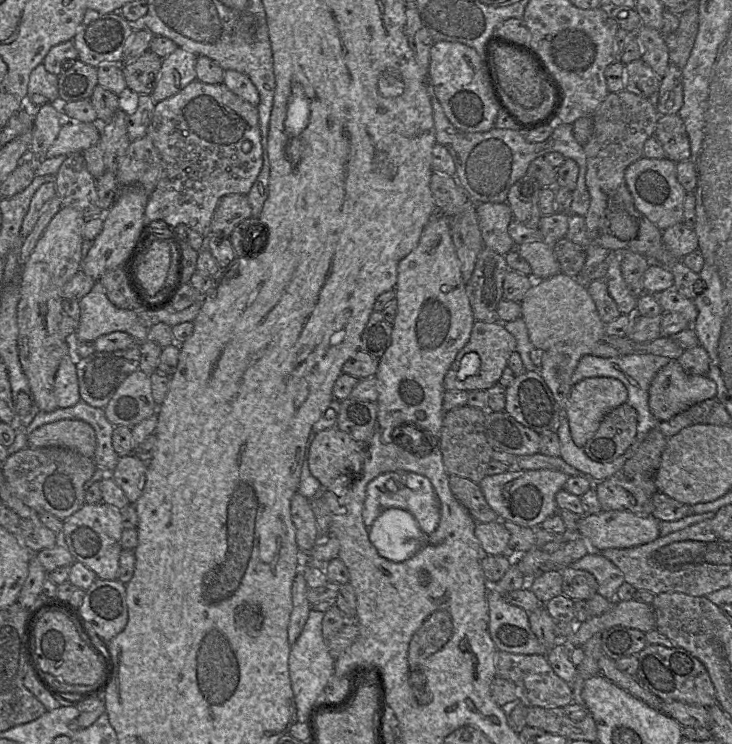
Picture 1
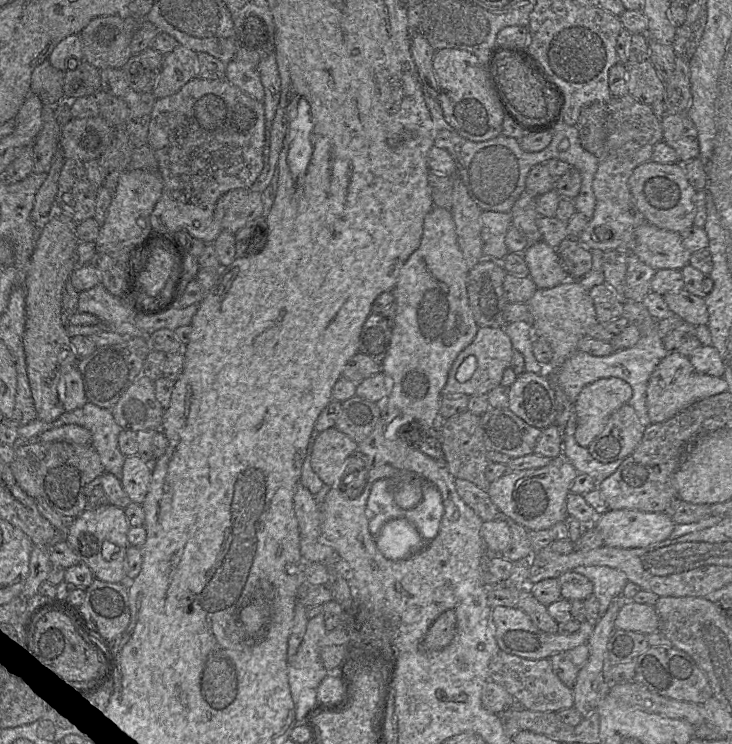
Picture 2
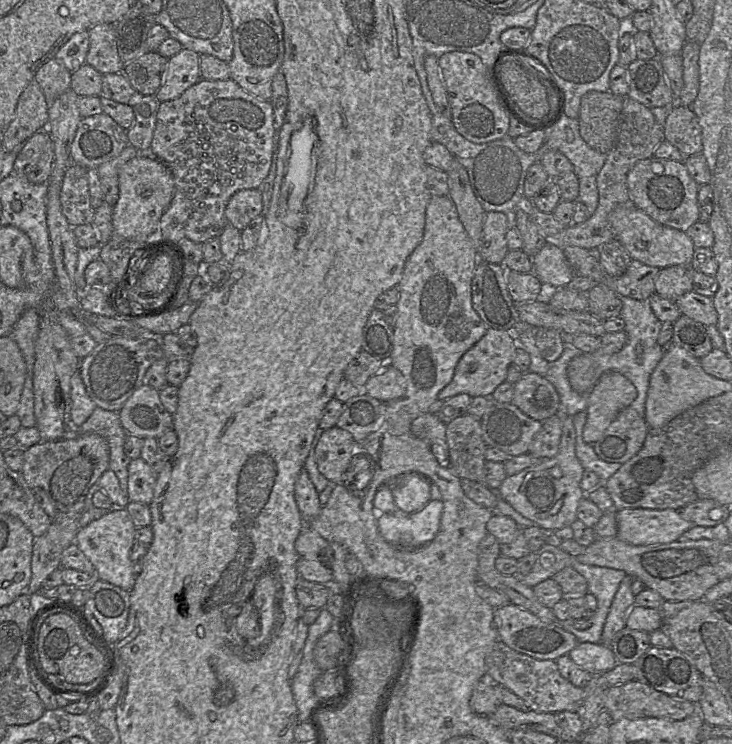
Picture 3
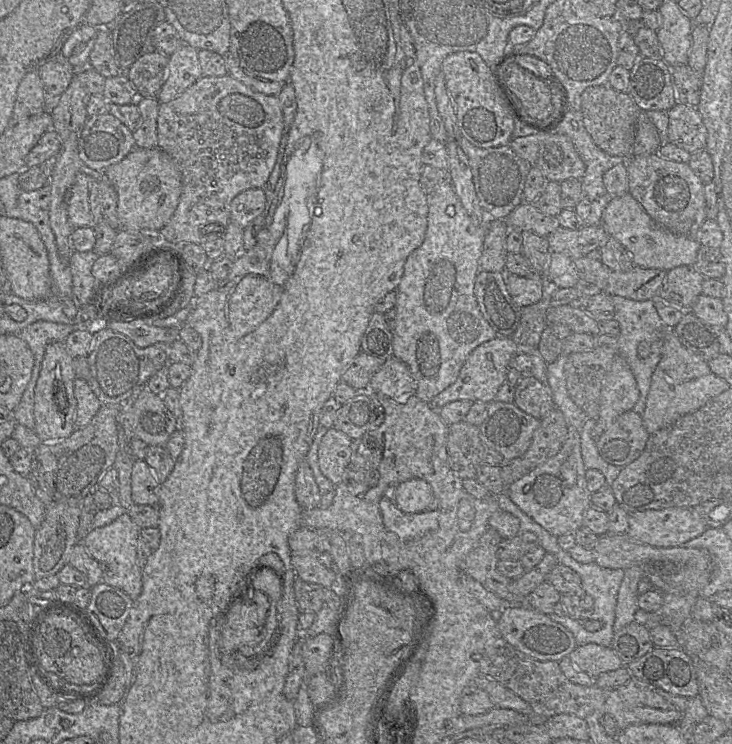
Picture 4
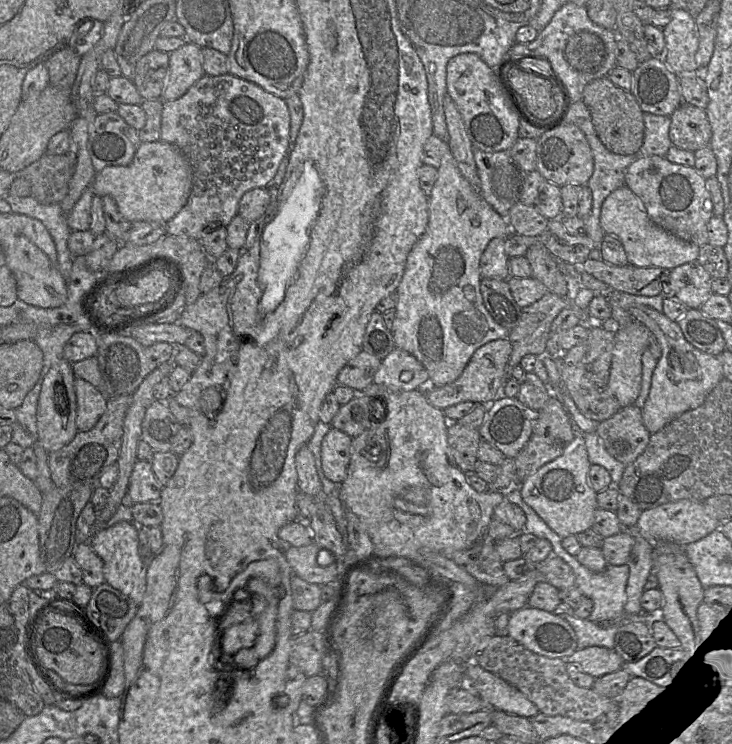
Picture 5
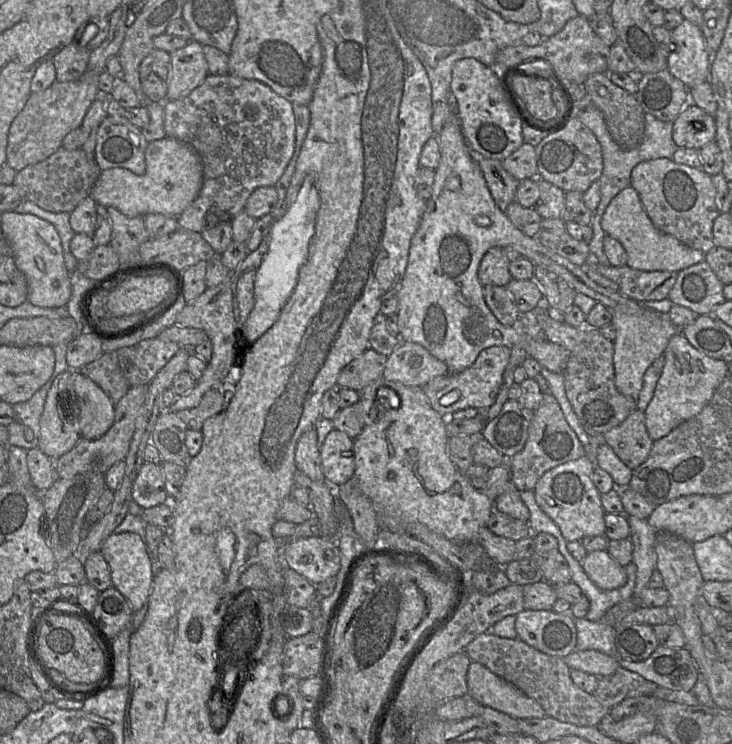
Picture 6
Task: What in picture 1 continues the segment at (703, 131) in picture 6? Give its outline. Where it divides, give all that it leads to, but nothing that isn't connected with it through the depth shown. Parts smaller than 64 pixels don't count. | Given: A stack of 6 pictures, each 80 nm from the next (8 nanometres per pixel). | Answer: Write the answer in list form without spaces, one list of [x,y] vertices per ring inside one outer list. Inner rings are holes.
[[[678,114],[660,115],[654,136],[661,143],[669,160],[678,163],[690,159],[689,136]]]

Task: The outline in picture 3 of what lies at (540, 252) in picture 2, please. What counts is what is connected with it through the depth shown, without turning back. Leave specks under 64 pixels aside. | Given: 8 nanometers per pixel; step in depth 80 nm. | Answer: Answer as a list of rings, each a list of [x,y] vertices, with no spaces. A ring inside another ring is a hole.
[[[547,241],[542,249],[532,257],[533,273],[542,284],[555,288],[567,286],[575,276],[563,249]]]

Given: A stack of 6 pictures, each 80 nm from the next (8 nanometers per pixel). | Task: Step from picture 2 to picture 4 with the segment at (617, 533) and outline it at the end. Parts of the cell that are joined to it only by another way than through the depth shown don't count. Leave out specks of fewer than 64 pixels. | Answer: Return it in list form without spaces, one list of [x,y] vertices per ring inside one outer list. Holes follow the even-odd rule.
[[[672,507],[629,513],[626,534],[655,547],[676,547],[701,535],[708,525],[691,508]]]

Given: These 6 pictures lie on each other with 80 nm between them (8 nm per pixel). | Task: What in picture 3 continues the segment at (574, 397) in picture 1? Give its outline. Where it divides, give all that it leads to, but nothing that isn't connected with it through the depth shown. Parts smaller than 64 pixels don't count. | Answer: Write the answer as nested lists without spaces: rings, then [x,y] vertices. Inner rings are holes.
[[[616,371],[603,373],[588,394],[584,442],[594,444],[598,441],[618,413],[630,407],[636,397],[636,387],[624,375]]]

